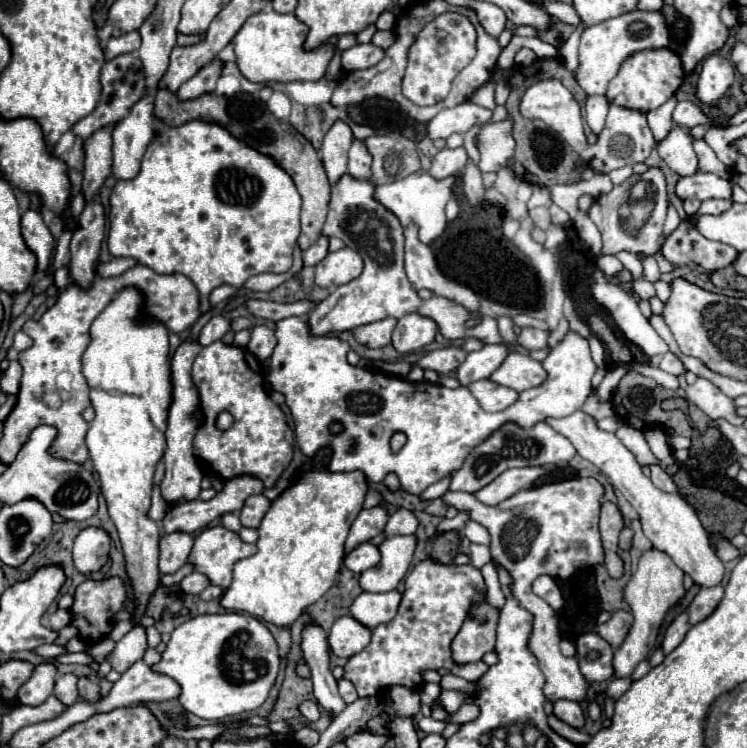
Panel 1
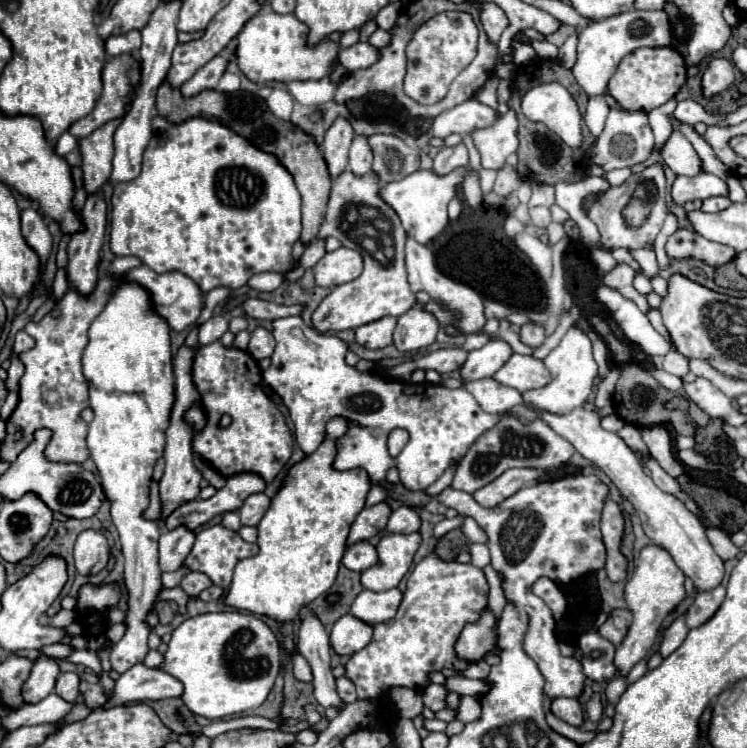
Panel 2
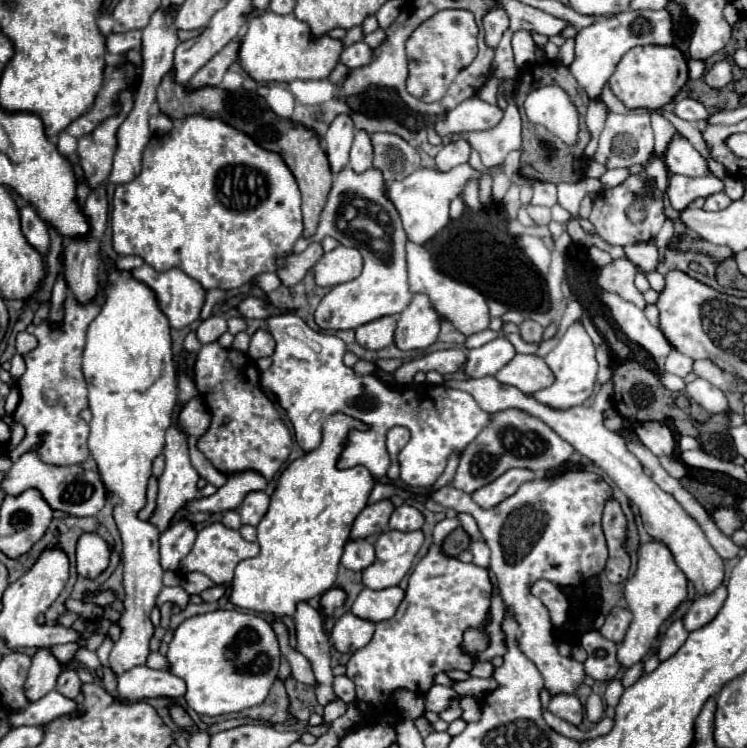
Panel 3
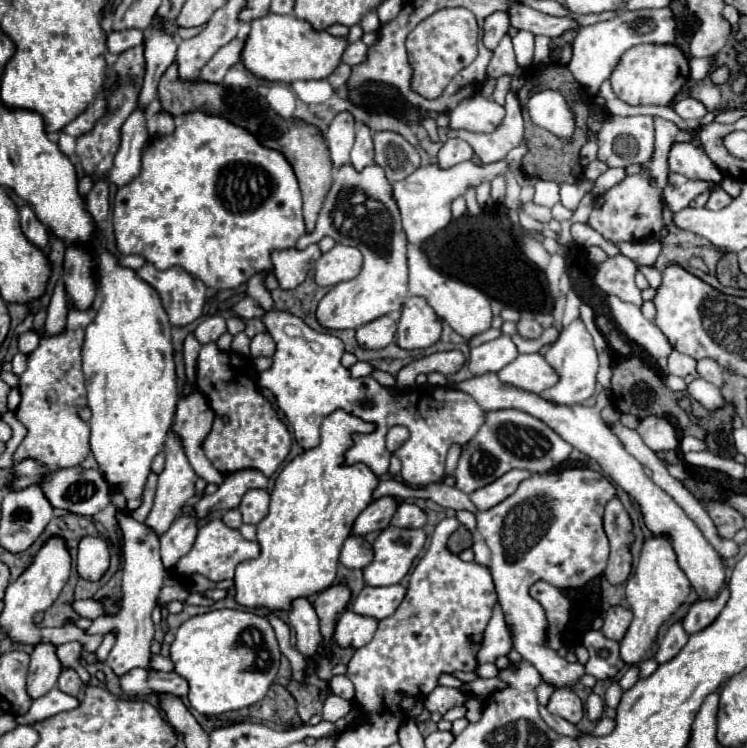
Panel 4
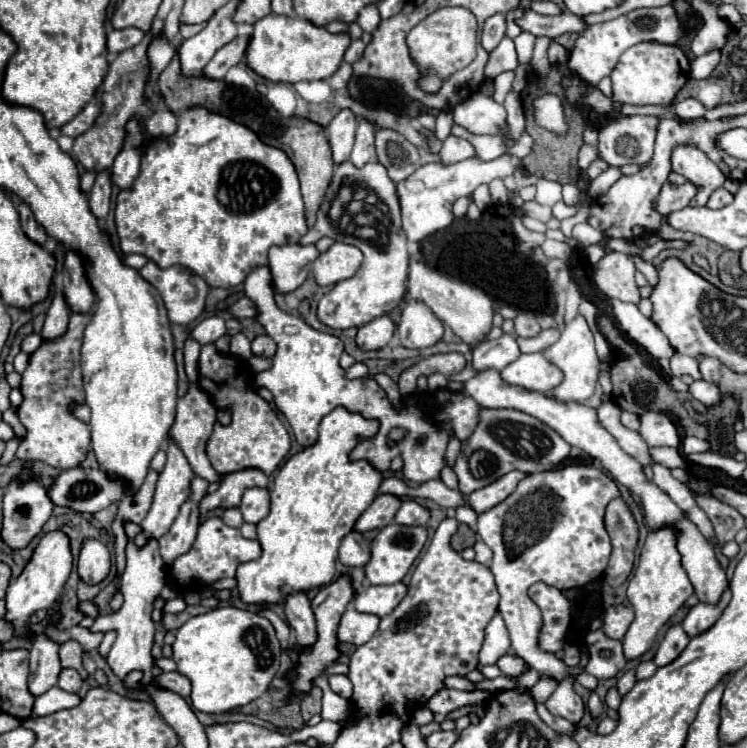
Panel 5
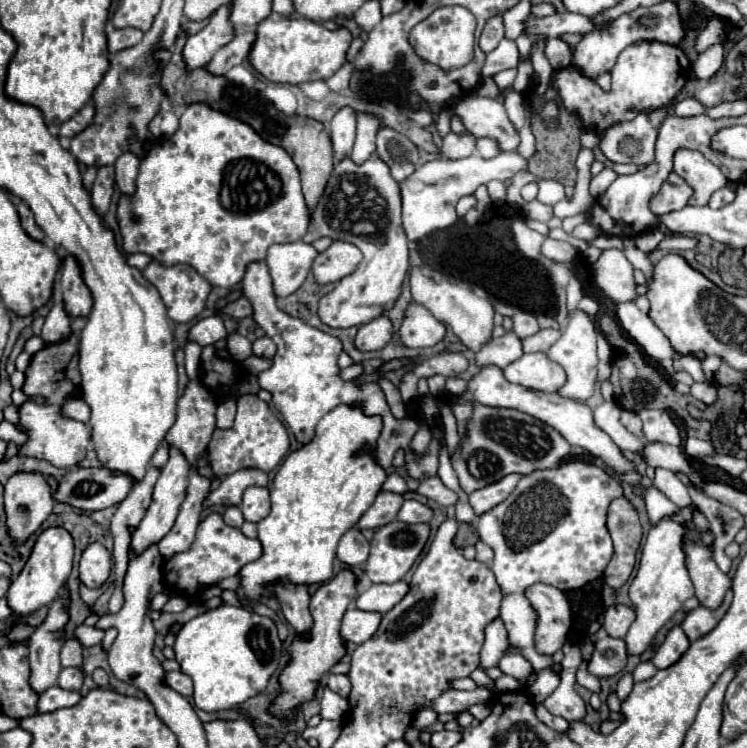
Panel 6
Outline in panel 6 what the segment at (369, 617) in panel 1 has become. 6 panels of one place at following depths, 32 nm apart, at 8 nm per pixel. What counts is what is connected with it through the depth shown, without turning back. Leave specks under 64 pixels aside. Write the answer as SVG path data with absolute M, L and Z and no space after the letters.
M404 580L394 582L394 584L372 584L368 590L364 590L354 606L358 610L368 610L368 612L378 612L378 614L386 614L390 612L408 592L408 584Z

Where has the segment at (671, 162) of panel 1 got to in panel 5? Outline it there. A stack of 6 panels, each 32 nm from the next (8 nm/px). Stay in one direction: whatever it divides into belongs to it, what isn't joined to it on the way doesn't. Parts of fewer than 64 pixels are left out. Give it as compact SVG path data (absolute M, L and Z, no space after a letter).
M676 146L672 152L672 172L686 176L686 180L694 184L702 184L698 196L690 202L690 206L706 206L710 194L720 188L726 176L720 168L696 146Z

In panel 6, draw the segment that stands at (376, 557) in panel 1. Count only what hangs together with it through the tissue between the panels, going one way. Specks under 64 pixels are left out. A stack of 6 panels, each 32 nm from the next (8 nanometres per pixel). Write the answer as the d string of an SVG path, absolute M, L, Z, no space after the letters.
M358 528L348 530L338 546L338 560L348 566L360 566L368 560L368 540Z

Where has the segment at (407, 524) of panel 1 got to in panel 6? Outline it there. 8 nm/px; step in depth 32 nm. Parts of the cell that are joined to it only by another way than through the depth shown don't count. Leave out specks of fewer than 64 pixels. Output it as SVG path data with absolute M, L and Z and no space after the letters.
M404 500L396 520L406 522L406 524L426 524L432 518L432 510L418 500Z

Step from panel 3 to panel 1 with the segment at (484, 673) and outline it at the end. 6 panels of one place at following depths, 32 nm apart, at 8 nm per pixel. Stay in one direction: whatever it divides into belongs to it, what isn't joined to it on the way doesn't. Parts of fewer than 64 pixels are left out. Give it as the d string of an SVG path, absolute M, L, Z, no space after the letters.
M480 660L480 662L474 662L474 664L464 664L464 666L452 666L450 672L460 676L460 678L466 678L466 680L478 680L484 672L488 670L488 666Z

